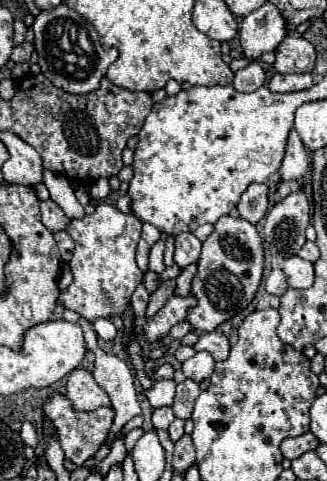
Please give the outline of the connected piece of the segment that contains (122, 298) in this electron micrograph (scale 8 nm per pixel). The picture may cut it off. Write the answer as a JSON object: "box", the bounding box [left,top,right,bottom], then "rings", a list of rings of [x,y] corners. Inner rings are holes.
{"box":[58,203,142,321],"rings":[[[100,203],[92,215],[82,219],[72,219],[68,225],[68,235],[74,239],[76,249],[70,261],[74,283],[60,291],[58,305],[64,309],[76,311],[80,317],[94,321],[98,317],[116,317],[122,315],[128,305],[134,289],[142,283],[142,271],[136,265],[134,253],[140,239],[142,223],[132,213],[122,213],[114,205]]]}

